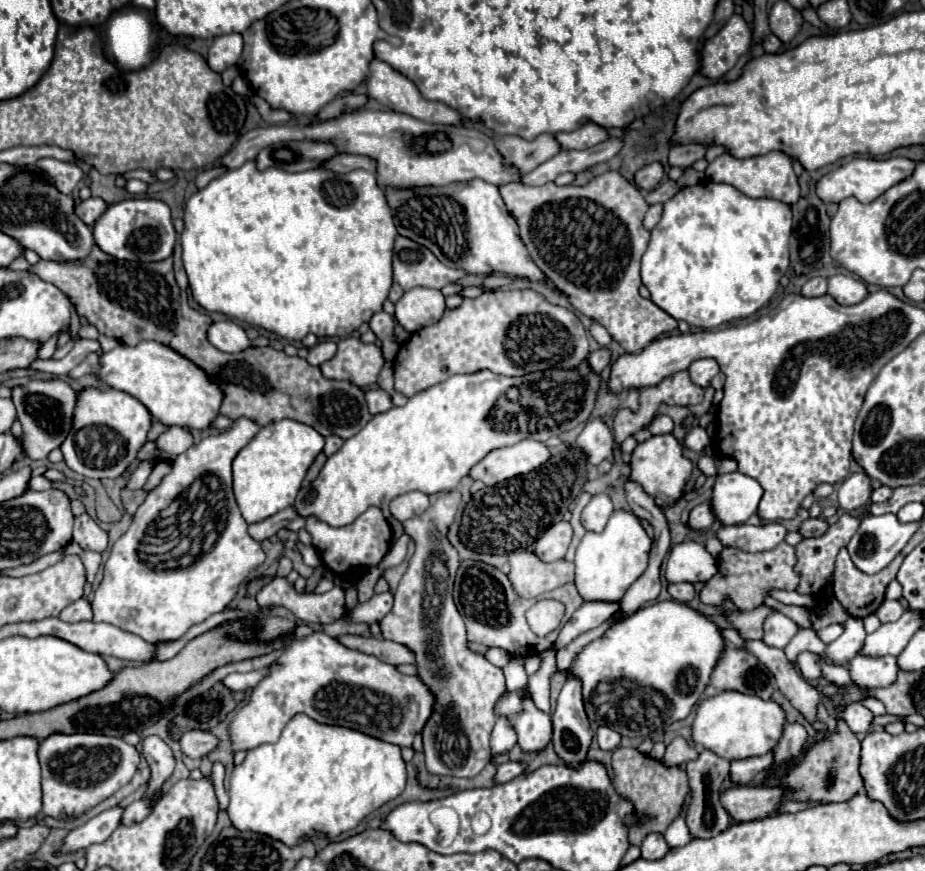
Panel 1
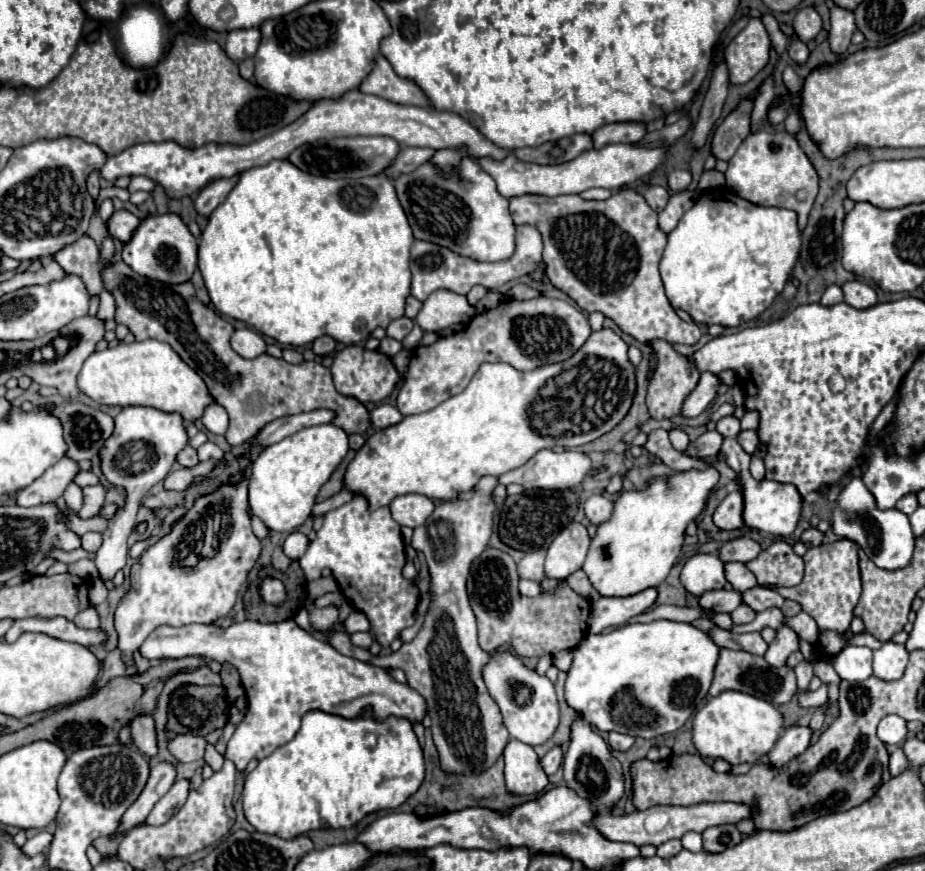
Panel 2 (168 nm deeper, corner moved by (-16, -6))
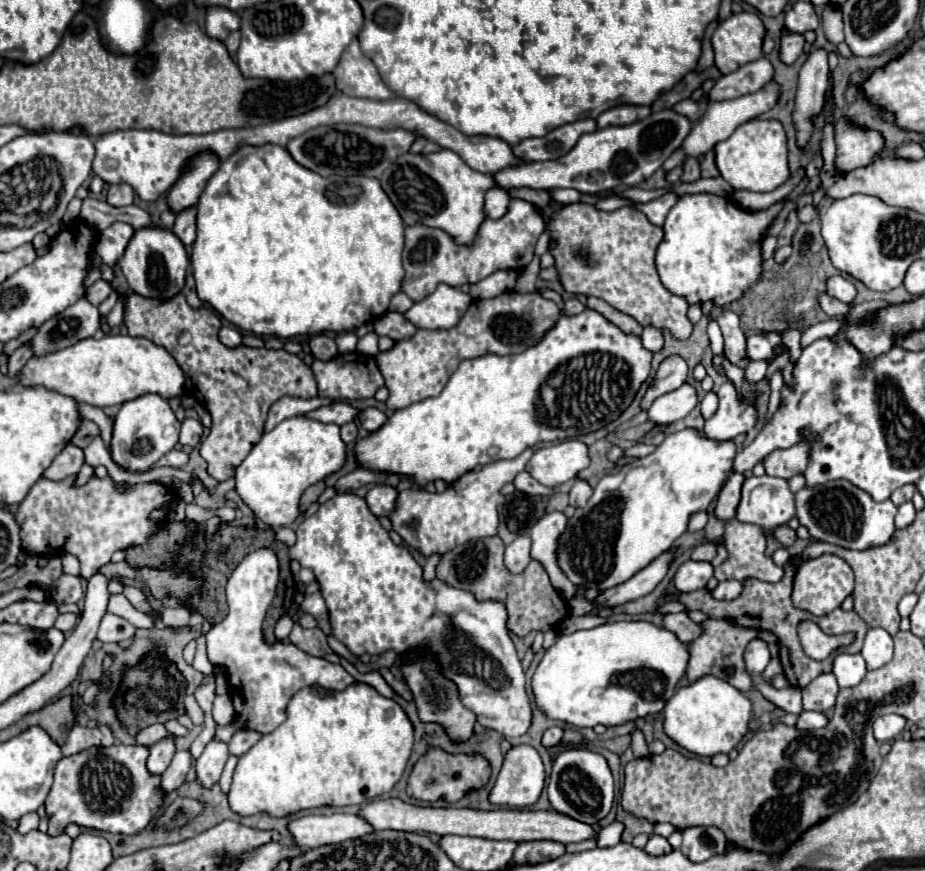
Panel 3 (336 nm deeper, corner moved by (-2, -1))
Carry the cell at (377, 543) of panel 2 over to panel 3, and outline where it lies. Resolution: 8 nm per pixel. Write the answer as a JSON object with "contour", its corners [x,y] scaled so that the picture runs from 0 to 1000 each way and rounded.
{"contour":[[[365,566],[348,577],[335,596],[324,600],[322,626],[318,623],[314,628],[314,642],[320,642],[326,651],[335,651],[339,656],[346,681],[355,695],[359,727],[383,752],[411,752],[419,745],[439,750],[454,741],[463,741],[463,745],[474,752],[474,759],[478,759],[482,777],[495,786],[499,807],[515,819],[519,832],[534,837],[549,848],[564,846],[573,837],[575,807],[569,796],[566,768],[547,720],[545,695],[532,690],[517,692],[512,685],[508,685],[508,681],[486,676],[474,665],[461,669],[456,665],[456,651],[437,628],[424,623],[409,594],[398,584],[394,571],[383,566]]]}

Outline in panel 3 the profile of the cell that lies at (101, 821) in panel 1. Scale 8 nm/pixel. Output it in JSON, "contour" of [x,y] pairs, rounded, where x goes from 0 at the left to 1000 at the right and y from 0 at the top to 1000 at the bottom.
{"contour":[[[179,848],[179,851],[171,851],[171,855],[162,858],[162,869],[160,869],[160,885],[164,890],[173,890],[186,874],[190,860],[188,860],[188,848]]]}

